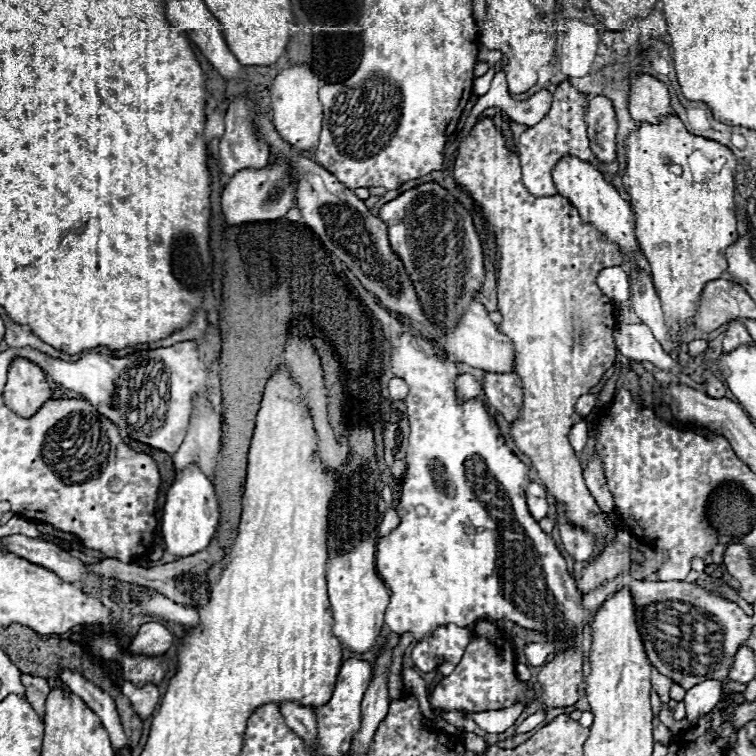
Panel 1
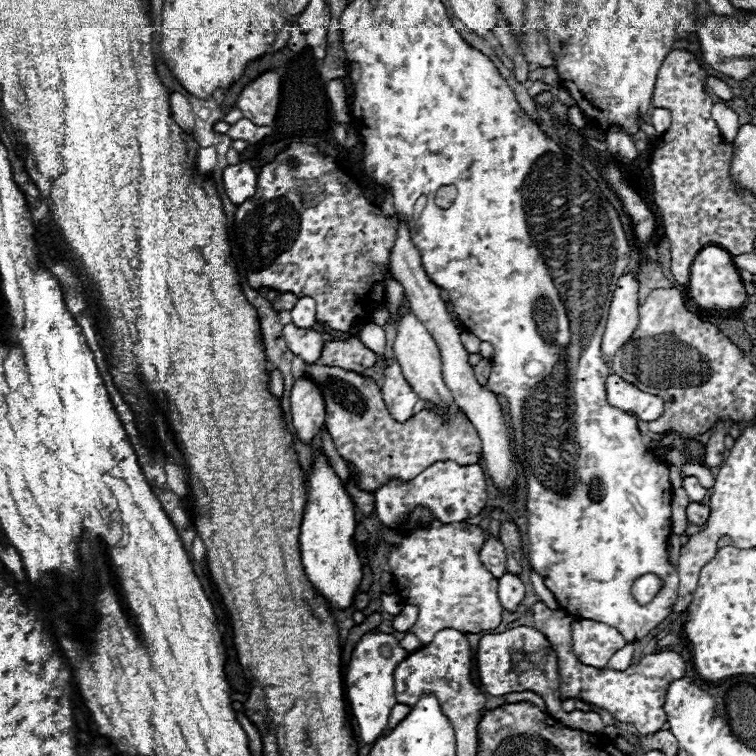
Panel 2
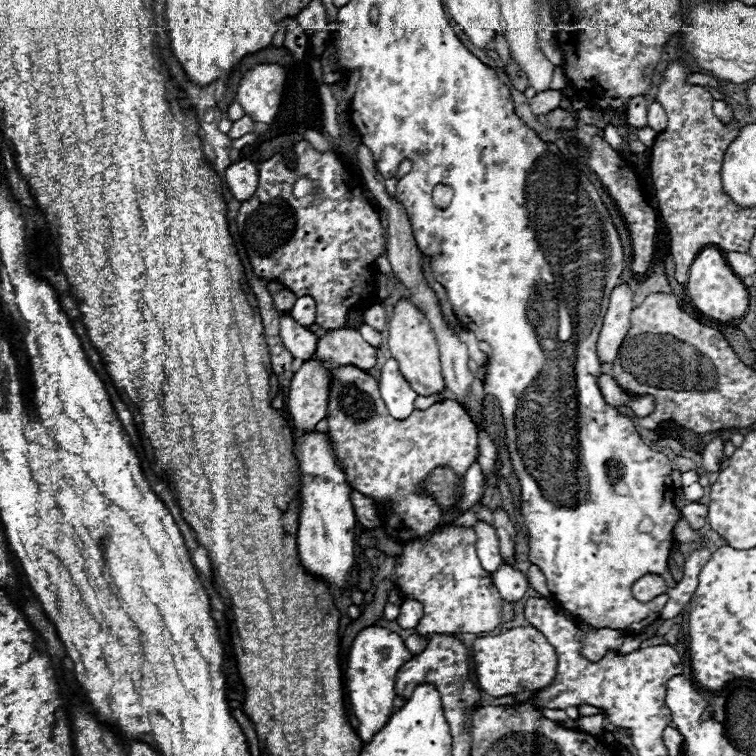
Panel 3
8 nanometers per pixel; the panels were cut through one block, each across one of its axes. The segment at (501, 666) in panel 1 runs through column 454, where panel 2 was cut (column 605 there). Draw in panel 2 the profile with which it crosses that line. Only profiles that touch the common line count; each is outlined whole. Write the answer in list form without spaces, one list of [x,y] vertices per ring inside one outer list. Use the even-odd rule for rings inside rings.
[[[536,602],[530,606],[534,628],[542,632],[554,652],[558,654],[558,668],[560,668],[560,700],[574,698],[582,702],[590,702],[598,708],[604,708],[612,714],[616,722],[634,724],[638,740],[656,734],[666,724],[666,710],[664,710],[664,698],[670,682],[682,678],[686,674],[686,662],[680,654],[672,650],[656,650],[640,658],[638,664],[630,664],[626,670],[612,670],[612,668],[592,668],[582,664],[572,648],[572,630],[570,622],[572,616],[564,610],[550,610],[544,602]]]

